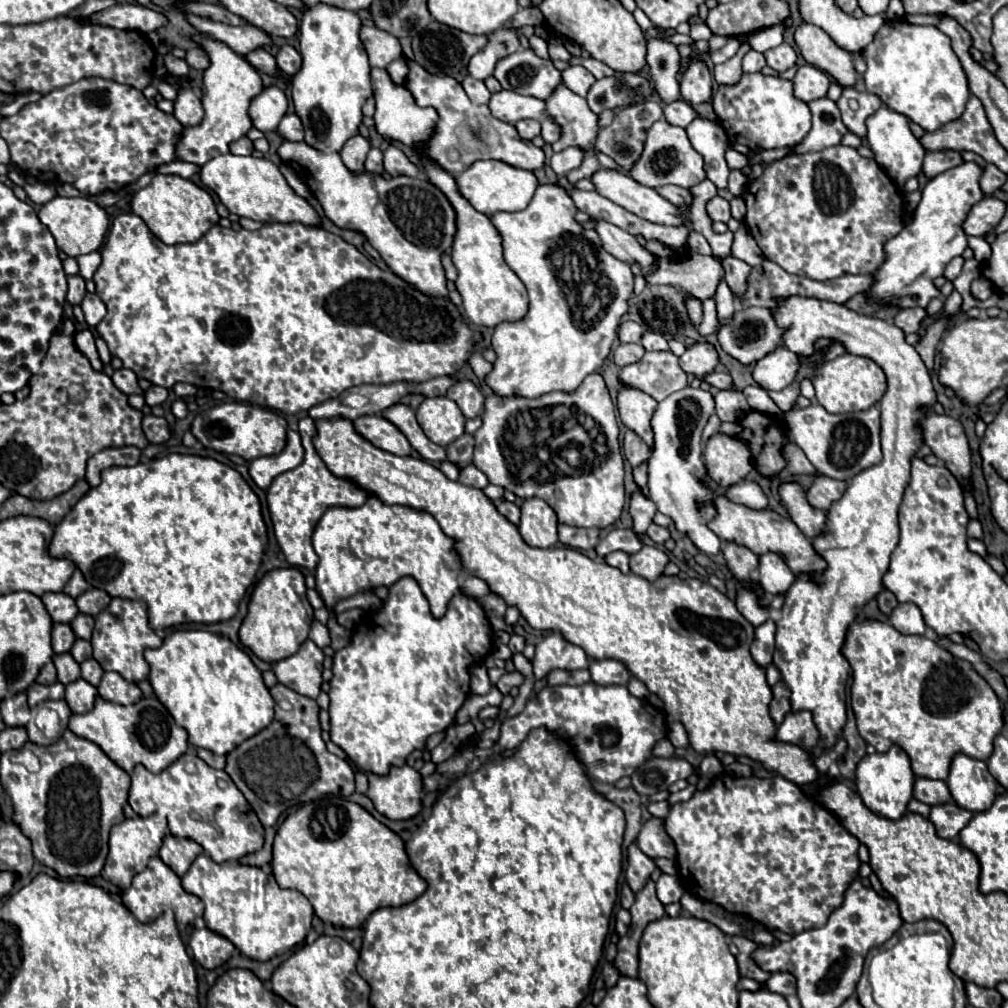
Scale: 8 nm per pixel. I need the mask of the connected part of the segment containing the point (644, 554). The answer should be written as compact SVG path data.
M645 544L639 552L631 554L631 572L637 576L645 576L647 580L655 580L663 574L667 562L669 558L663 550Z

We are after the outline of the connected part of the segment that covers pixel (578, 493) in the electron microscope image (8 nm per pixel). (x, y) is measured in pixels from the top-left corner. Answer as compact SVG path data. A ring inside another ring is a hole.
M589 374L583 384L573 392L549 392L541 398L501 398L487 396L483 426L475 436L473 464L489 478L491 484L511 490L519 498L541 498L557 514L559 524L581 528L607 528L611 526L625 506L623 486L623 458L619 452L619 426L615 406L607 392L601 374ZM557 410L557 416L551 412Z

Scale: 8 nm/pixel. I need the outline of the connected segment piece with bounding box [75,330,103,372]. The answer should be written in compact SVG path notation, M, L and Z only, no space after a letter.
M83 330L79 334L75 334L75 344L79 348L79 352L85 352L87 360L93 364L93 370L101 372L103 370L103 362L99 358L99 352L97 352L97 346L95 346L95 338L89 330Z

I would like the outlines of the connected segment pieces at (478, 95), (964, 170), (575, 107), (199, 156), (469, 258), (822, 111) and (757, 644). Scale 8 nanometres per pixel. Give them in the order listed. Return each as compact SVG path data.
M465 76L465 78L461 80L461 86L463 86L465 94L469 96L469 100L471 100L473 104L487 104L489 98L491 98L491 92L487 90L487 86L485 86L481 80L475 80L475 78L471 78L471 76Z
M965 162L957 168L941 172L925 184L913 220L883 248L885 262L877 268L871 286L863 292L867 304L879 302L883 306L905 310L913 306L925 308L933 298L941 298L941 292L933 286L933 280L943 274L951 258L961 256L967 248L963 222L971 206L983 198L983 192L979 188L981 172L981 166L977 166L975 162Z
M559 84L555 90L553 90L553 96L549 96L549 100L545 100L547 108L545 108L545 114L549 118L555 120L555 124L561 128L561 136L559 140L553 144L553 148L567 148L567 146L579 146L585 150L585 160L581 164L581 168L573 170L567 174L567 180L571 184L575 184L577 180L581 178L589 178L593 172L597 172L601 166L595 158L595 136L599 132L599 126L597 126L597 114L593 114L589 110L589 106L585 104L585 98L577 96L575 92L569 92L569 88L565 88L563 84Z
M201 34L199 42L203 44L205 52L211 58L211 66L203 74L205 116L199 126L183 130L183 138L181 138L181 142L177 142L177 158L203 166L207 160L213 158L215 150L223 152L223 154L229 152L229 142L239 140L249 132L251 118L247 114L247 108L249 108L251 98L261 92L263 82L261 82L259 74L255 72L255 68L247 62L247 58L235 54L223 42L217 42L217 40L209 38L207 34Z
M421 160L427 178L449 198L451 206L457 212L457 234L453 242L453 264L457 266L459 278L455 280L455 286L463 298L465 316L475 326L487 326L495 328L501 322L517 322L521 320L529 310L529 298L527 290L521 284L519 276L505 264L503 260L503 248L501 248L501 236L491 224L491 220L477 212L459 192L455 186L455 180L449 172L435 166L431 160Z
M817 98L811 100L807 106L813 114L813 126L809 134L801 140L801 144L791 146L791 150L797 154L805 154L805 152L817 152L829 146L837 146L841 138L847 134L837 104L829 98Z
M767 620L755 630L755 640L751 644L751 656L757 662L757 666L767 668L771 664L773 648L775 648L775 622Z

